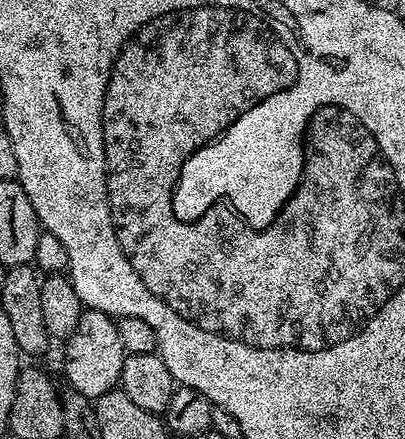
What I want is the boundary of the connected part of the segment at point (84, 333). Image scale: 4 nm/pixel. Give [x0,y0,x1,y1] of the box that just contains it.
[64,310,127,401]

